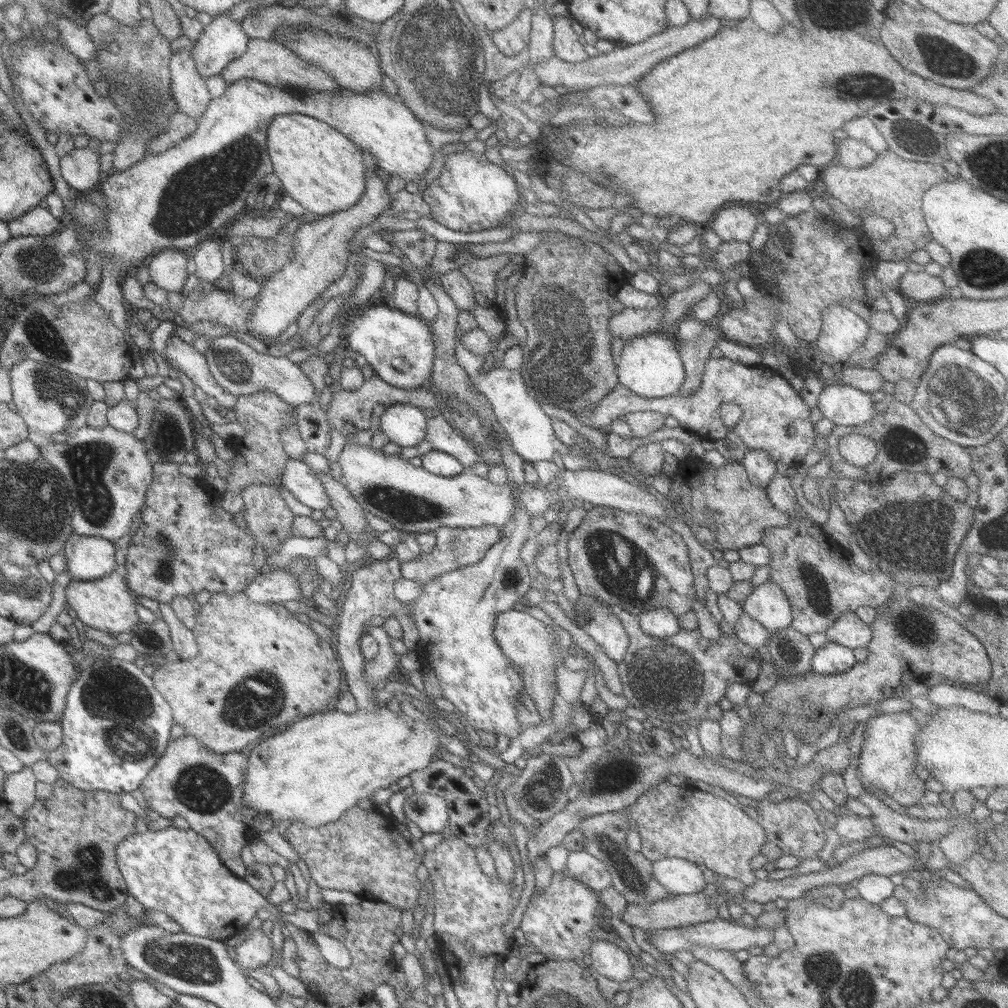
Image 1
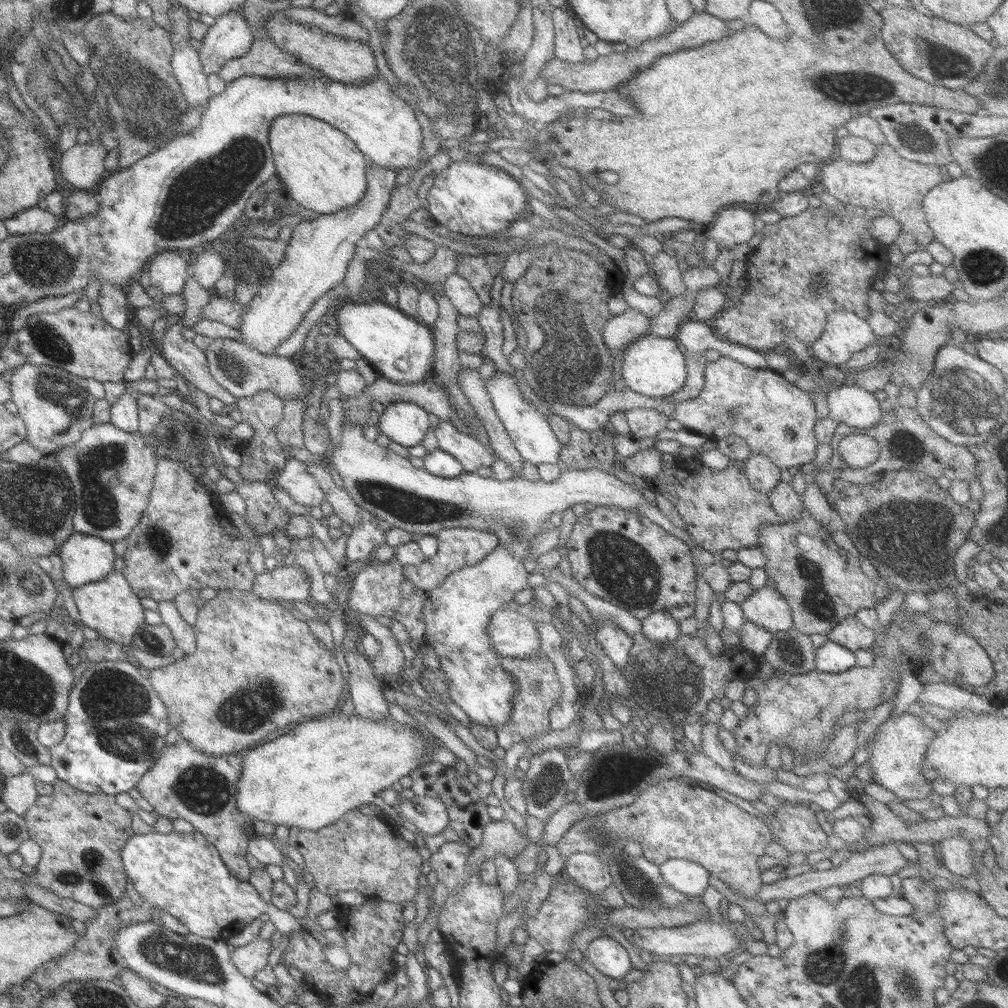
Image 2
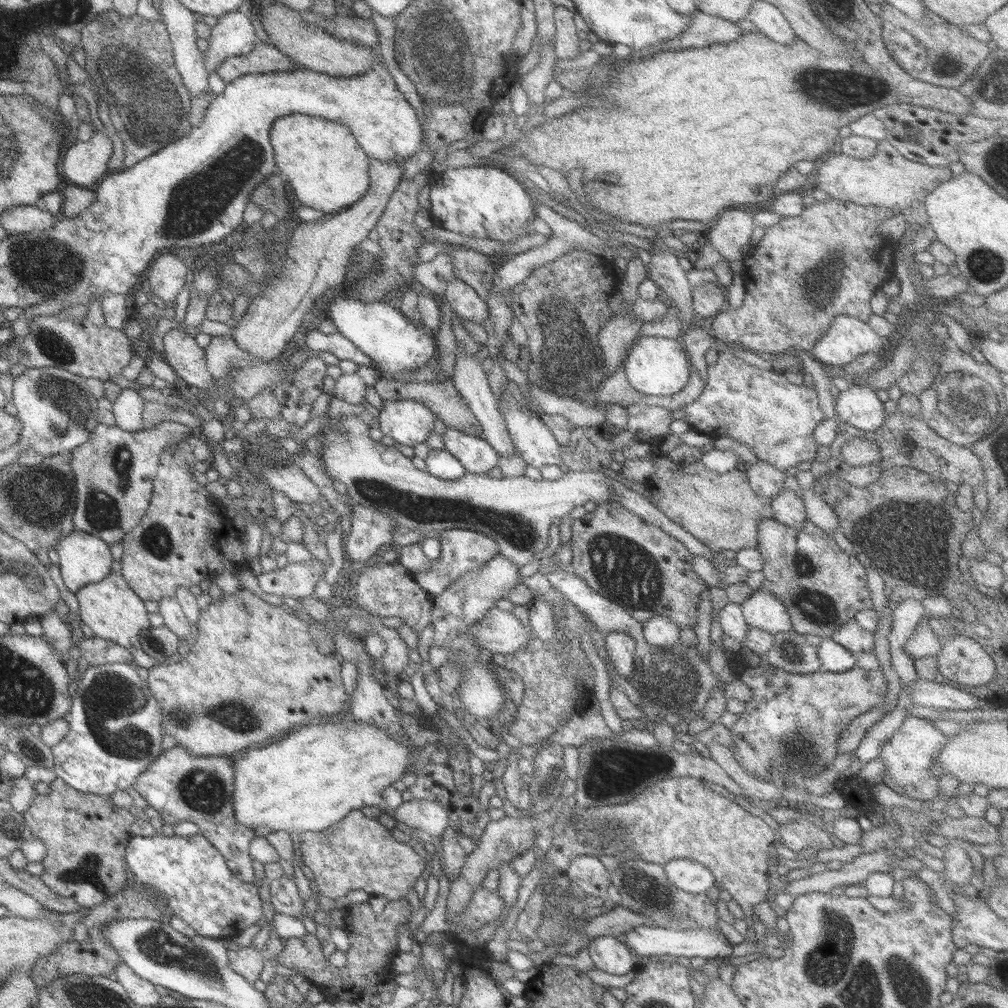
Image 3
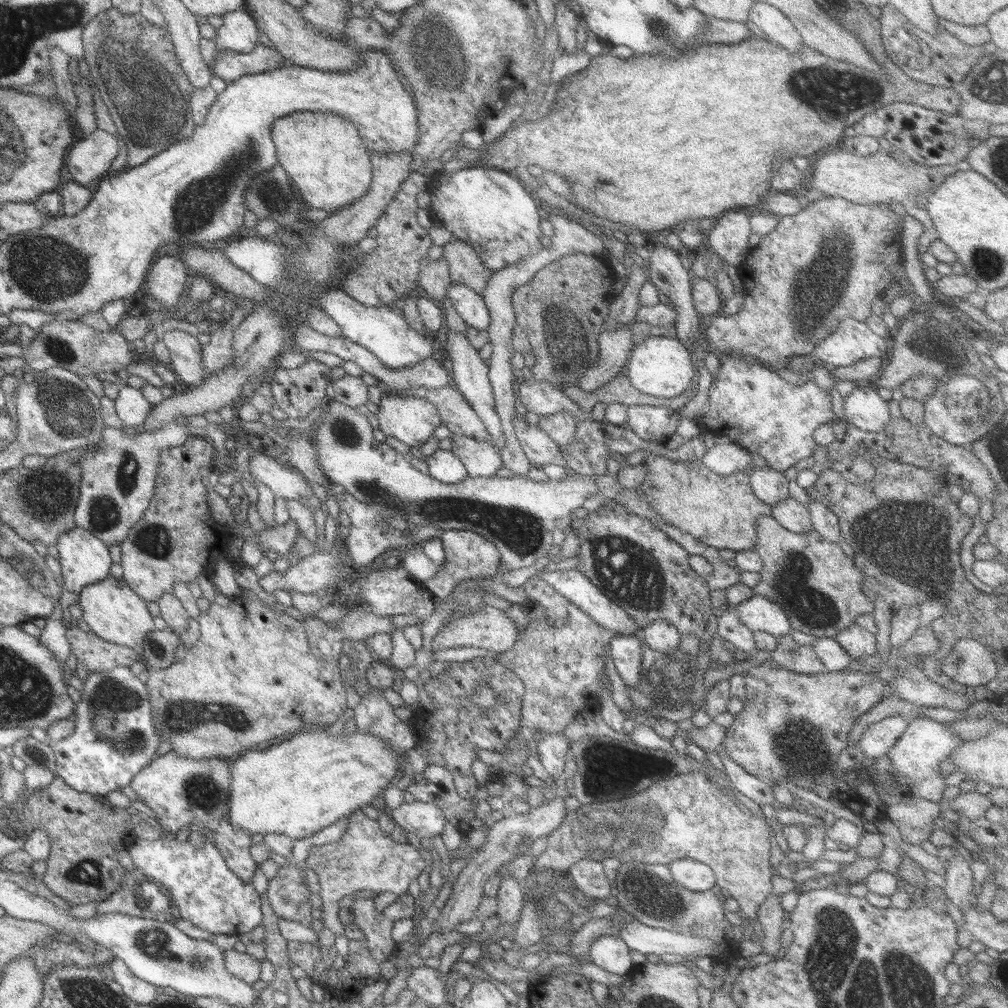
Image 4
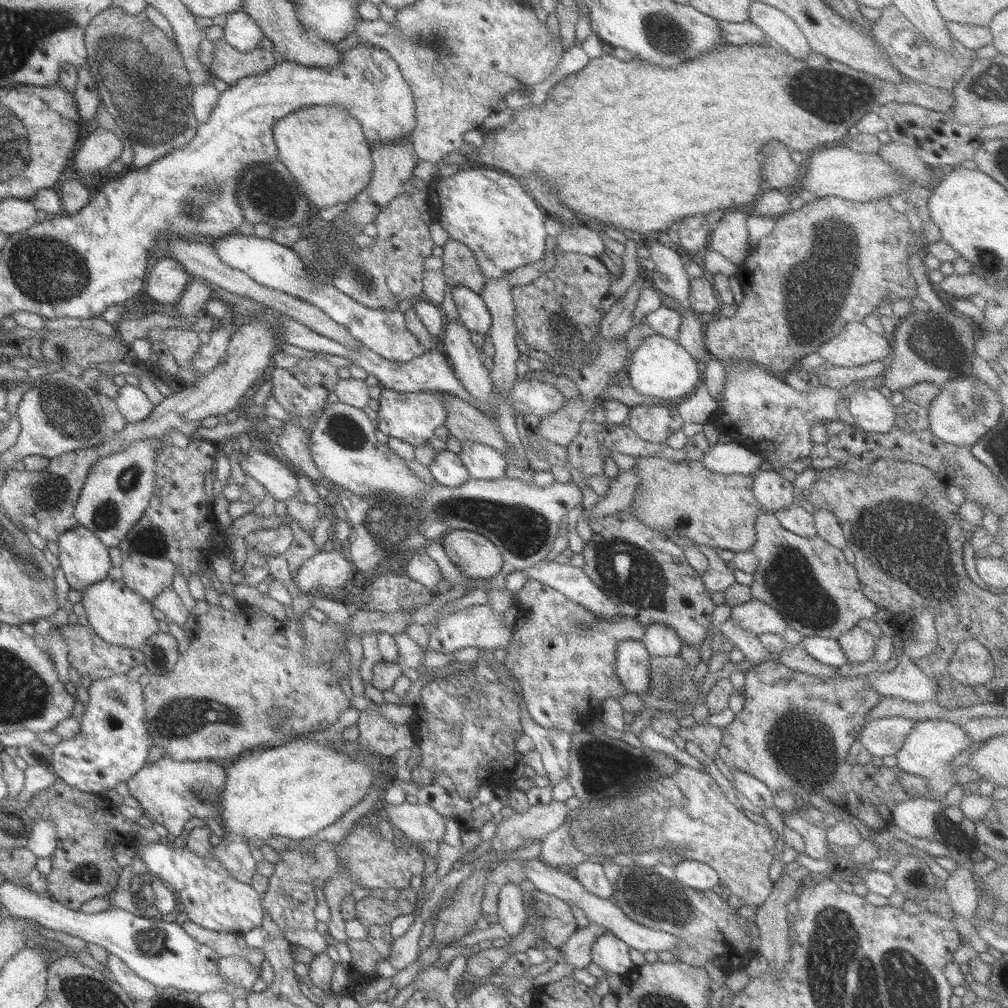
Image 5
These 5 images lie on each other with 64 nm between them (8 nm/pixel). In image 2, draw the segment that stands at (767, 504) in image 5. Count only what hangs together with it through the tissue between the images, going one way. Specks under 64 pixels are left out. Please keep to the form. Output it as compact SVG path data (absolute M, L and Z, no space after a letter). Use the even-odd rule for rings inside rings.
M750 453L743 461L743 474L753 489L768 495L779 483L779 469L767 457Z

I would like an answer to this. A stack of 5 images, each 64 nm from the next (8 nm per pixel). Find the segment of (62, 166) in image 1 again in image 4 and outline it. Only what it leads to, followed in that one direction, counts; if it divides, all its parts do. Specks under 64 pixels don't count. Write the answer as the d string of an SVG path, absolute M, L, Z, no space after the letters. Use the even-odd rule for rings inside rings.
M96 128L89 136L75 140L64 163L70 181L92 187L109 170L117 152L116 138L101 129Z

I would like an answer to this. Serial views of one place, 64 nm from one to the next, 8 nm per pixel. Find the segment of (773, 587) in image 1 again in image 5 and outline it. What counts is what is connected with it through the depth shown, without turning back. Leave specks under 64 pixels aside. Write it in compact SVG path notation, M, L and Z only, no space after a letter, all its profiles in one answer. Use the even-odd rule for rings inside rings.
M753 598L731 608L728 618L733 625L755 636L761 633L782 635L783 630L787 628L787 623L781 618L780 612Z

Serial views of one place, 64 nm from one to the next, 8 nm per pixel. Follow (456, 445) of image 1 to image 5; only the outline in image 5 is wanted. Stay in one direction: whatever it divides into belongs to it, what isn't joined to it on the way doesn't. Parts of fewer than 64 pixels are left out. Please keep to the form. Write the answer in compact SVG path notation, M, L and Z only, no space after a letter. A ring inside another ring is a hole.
M474 442L460 444L458 456L471 480L498 480L505 477L507 466L501 452Z

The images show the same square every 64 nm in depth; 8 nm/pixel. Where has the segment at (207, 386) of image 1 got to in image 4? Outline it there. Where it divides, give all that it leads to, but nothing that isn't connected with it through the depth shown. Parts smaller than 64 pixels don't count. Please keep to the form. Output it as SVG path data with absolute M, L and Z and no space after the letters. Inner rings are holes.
M179 330L165 331L161 336L169 351L170 369L185 387L199 384L207 375L201 367L200 345L196 338Z

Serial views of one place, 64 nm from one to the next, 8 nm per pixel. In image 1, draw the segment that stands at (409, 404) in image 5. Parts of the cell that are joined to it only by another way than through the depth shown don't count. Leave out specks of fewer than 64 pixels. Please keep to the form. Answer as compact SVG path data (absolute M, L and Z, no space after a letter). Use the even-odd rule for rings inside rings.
M409 404L388 405L380 415L381 432L401 449L417 446L424 439L426 426L427 418Z

